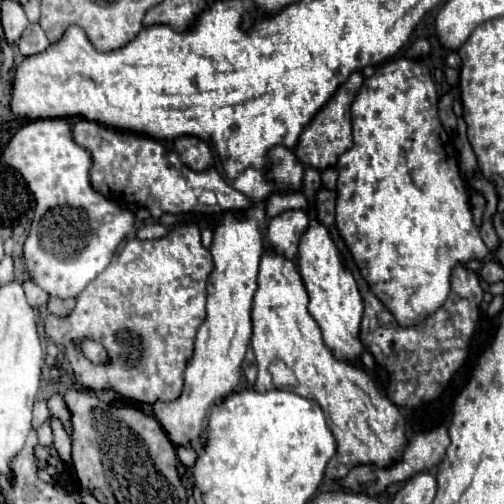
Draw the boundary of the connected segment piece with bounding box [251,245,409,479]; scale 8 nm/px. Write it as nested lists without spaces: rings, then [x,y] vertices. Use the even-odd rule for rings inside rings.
[[[265,245],[257,285],[259,287],[255,291],[251,313],[251,347],[259,367],[255,389],[273,389],[273,383],[267,381],[267,365],[271,361],[281,359],[293,369],[297,377],[295,393],[321,405],[327,415],[327,423],[337,439],[337,455],[327,465],[327,475],[333,479],[345,477],[357,465],[377,465],[387,469],[393,463],[401,461],[409,443],[405,435],[405,419],[401,417],[399,409],[385,395],[379,393],[373,379],[363,369],[337,359],[325,345],[319,325],[307,311],[309,295],[299,275],[297,263]]]

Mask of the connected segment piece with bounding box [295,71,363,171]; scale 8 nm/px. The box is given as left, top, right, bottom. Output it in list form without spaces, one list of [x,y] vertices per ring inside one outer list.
[[[355,71],[337,91],[335,95],[317,111],[317,115],[311,119],[311,123],[301,133],[299,145],[295,147],[295,155],[303,165],[311,165],[319,171],[333,167],[337,159],[343,155],[343,151],[353,147],[353,129],[351,129],[351,103],[363,83],[363,75]]]

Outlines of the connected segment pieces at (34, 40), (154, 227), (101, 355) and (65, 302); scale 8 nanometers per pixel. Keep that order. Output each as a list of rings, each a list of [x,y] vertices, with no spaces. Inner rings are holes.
[[[31,23],[31,25],[23,31],[23,35],[21,35],[21,39],[19,39],[17,45],[19,45],[21,55],[27,57],[27,55],[35,55],[35,53],[45,51],[45,49],[51,45],[51,41],[47,39],[47,35],[45,35],[45,31],[41,29],[41,25]]]
[[[149,223],[149,225],[143,225],[139,231],[137,231],[137,237],[139,239],[161,239],[169,233],[169,227],[167,225],[161,225],[161,223]]]
[[[81,341],[79,347],[81,347],[81,351],[87,355],[87,359],[93,361],[93,363],[97,363],[97,365],[109,361],[107,349],[105,349],[101,343],[95,343],[95,341]]]
[[[51,297],[51,299],[49,299],[49,305],[47,305],[49,313],[53,313],[53,315],[67,315],[73,307],[75,307],[75,297],[71,297],[71,299]]]

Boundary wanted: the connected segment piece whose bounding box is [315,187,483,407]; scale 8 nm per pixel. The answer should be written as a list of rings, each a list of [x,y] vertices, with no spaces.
[[[325,187],[319,189],[315,197],[315,211],[317,219],[329,229],[333,241],[341,249],[347,267],[355,275],[355,281],[359,285],[361,297],[365,301],[365,315],[359,329],[361,345],[375,357],[379,365],[383,365],[389,373],[389,387],[387,397],[397,407],[421,407],[423,403],[429,403],[437,399],[453,373],[463,367],[469,355],[469,341],[475,331],[477,319],[479,319],[479,305],[483,301],[483,289],[479,285],[479,279],[475,273],[467,271],[465,267],[457,265],[451,273],[451,293],[447,301],[431,313],[425,321],[413,325],[413,327],[401,327],[395,319],[395,315],[375,297],[375,293],[369,289],[367,281],[361,277],[347,245],[343,243],[337,227],[335,227],[335,203],[337,203],[337,191],[329,191]]]

